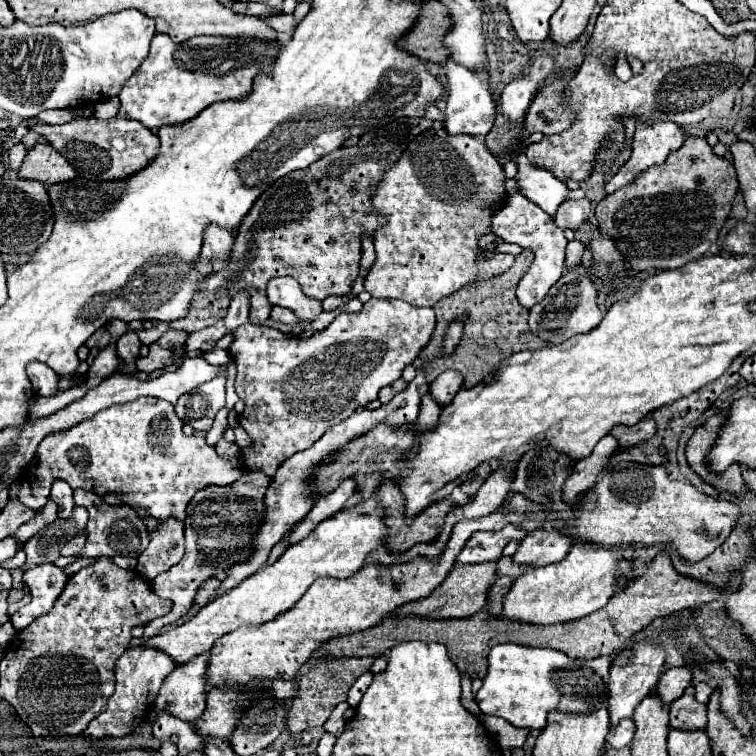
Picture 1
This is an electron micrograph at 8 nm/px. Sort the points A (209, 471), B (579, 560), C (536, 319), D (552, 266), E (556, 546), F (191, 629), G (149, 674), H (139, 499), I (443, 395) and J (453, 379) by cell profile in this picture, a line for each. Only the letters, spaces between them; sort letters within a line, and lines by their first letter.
A H
B
C
D
E
F
G
I J

